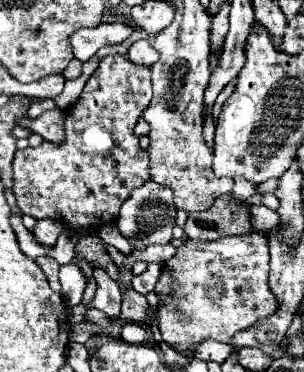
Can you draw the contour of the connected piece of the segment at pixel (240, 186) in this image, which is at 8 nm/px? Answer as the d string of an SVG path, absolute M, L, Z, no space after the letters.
M235 178L235 186L233 186L231 194L237 200L247 200L247 198L251 198L257 192L257 188L259 188L259 184L255 184L255 182L249 182L245 178Z

